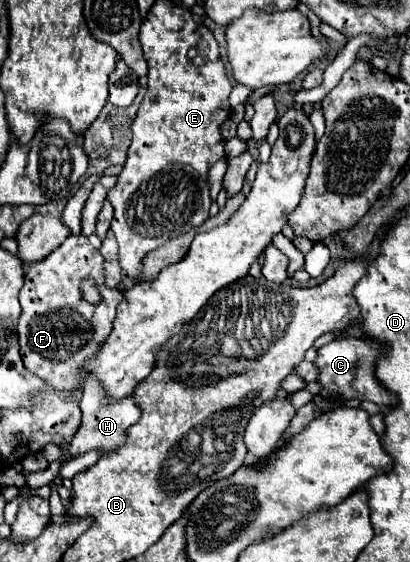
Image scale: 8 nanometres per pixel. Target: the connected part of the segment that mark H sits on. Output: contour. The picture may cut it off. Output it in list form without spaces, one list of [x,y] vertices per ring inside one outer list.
[[[86,380],[88,384],[84,386],[84,396],[82,396],[82,422],[80,430],[74,434],[72,442],[68,444],[68,454],[70,458],[80,458],[90,450],[98,450],[102,454],[114,452],[116,448],[124,446],[128,438],[128,428],[136,424],[140,418],[140,408],[136,406],[132,396],[126,396],[122,400],[106,400],[106,394],[100,390],[100,384],[96,380]]]

